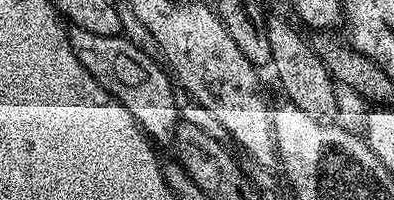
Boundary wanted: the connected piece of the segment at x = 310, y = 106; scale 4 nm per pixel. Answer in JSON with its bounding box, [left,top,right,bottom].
[266,16,339,119]

